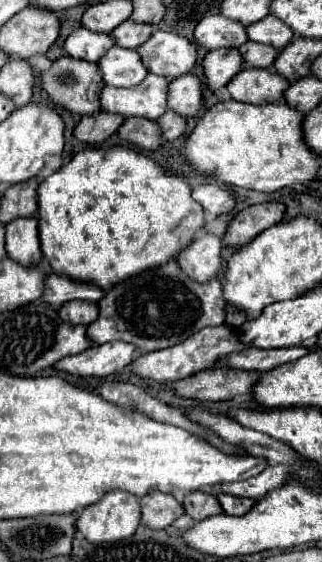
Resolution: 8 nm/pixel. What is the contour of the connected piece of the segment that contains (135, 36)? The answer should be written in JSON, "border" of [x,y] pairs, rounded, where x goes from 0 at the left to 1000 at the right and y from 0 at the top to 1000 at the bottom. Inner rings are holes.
{"border":[[[413,37],[376,41],[363,52],[339,59],[357,73],[357,80],[376,80],[388,87],[425,87],[438,77],[450,77],[469,62],[469,44],[432,44]]]}

